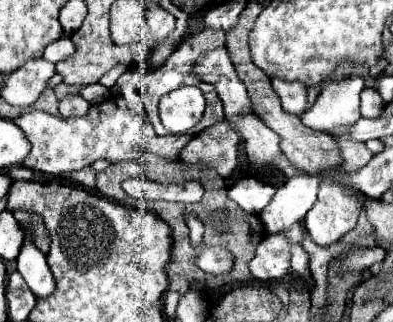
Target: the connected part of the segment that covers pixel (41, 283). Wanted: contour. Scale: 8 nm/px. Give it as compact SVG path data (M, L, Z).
M20 225L20 227L24 231L24 243L22 243L20 255L16 259L18 271L36 297L46 297L54 291L54 277L48 269L44 253L34 245L32 229L24 227L24 225Z

